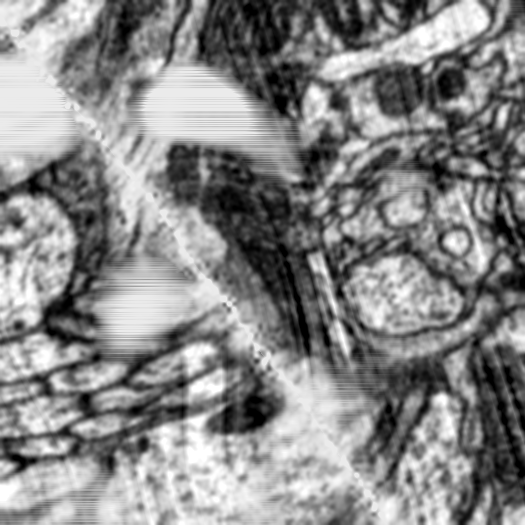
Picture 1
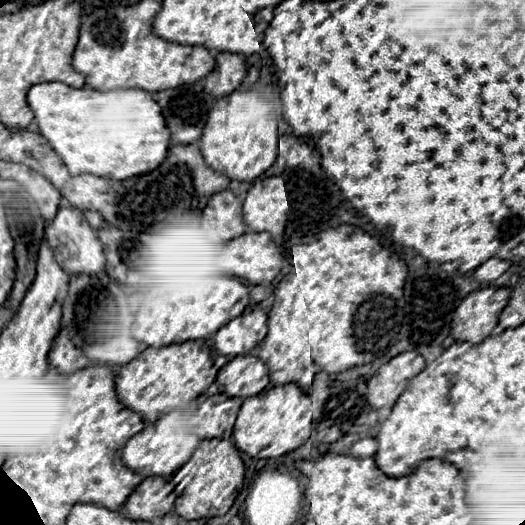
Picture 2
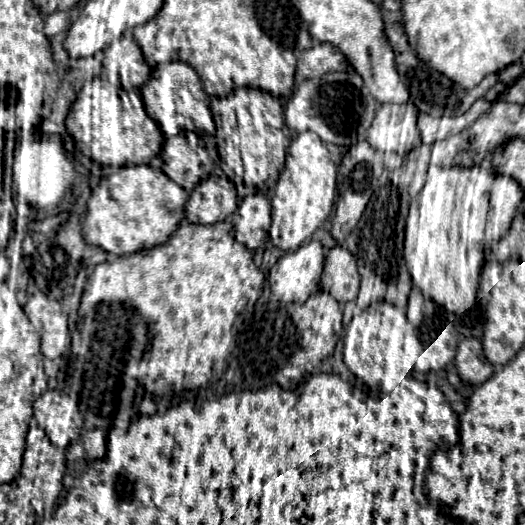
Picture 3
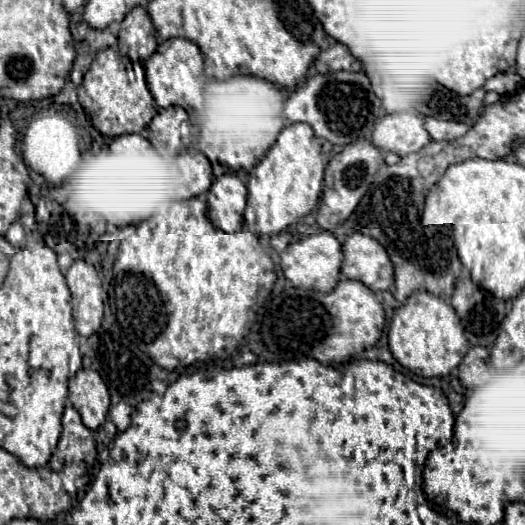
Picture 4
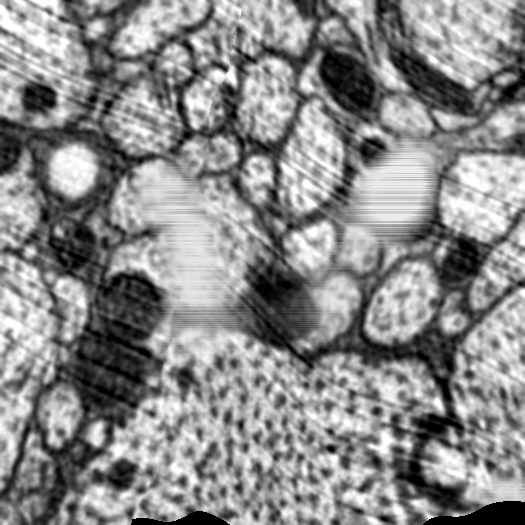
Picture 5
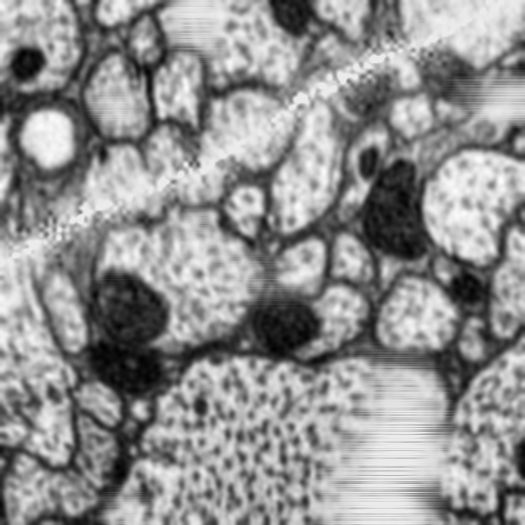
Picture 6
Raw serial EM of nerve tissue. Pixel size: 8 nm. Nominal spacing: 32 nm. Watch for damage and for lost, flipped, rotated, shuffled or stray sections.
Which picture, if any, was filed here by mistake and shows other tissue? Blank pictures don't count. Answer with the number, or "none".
1

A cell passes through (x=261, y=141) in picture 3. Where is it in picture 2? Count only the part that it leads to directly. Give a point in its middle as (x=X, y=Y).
(x=157, y=381)

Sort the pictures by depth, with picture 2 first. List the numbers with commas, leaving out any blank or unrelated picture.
2, 3, 5, 4, 6

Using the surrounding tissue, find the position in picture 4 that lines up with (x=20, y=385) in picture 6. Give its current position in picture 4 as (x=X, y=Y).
(x=23, y=367)

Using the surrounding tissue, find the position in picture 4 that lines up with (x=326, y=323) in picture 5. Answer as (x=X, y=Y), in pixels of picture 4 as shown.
(x=349, y=329)

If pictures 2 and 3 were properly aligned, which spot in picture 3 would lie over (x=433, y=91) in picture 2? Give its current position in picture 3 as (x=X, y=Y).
(x=299, y=490)

